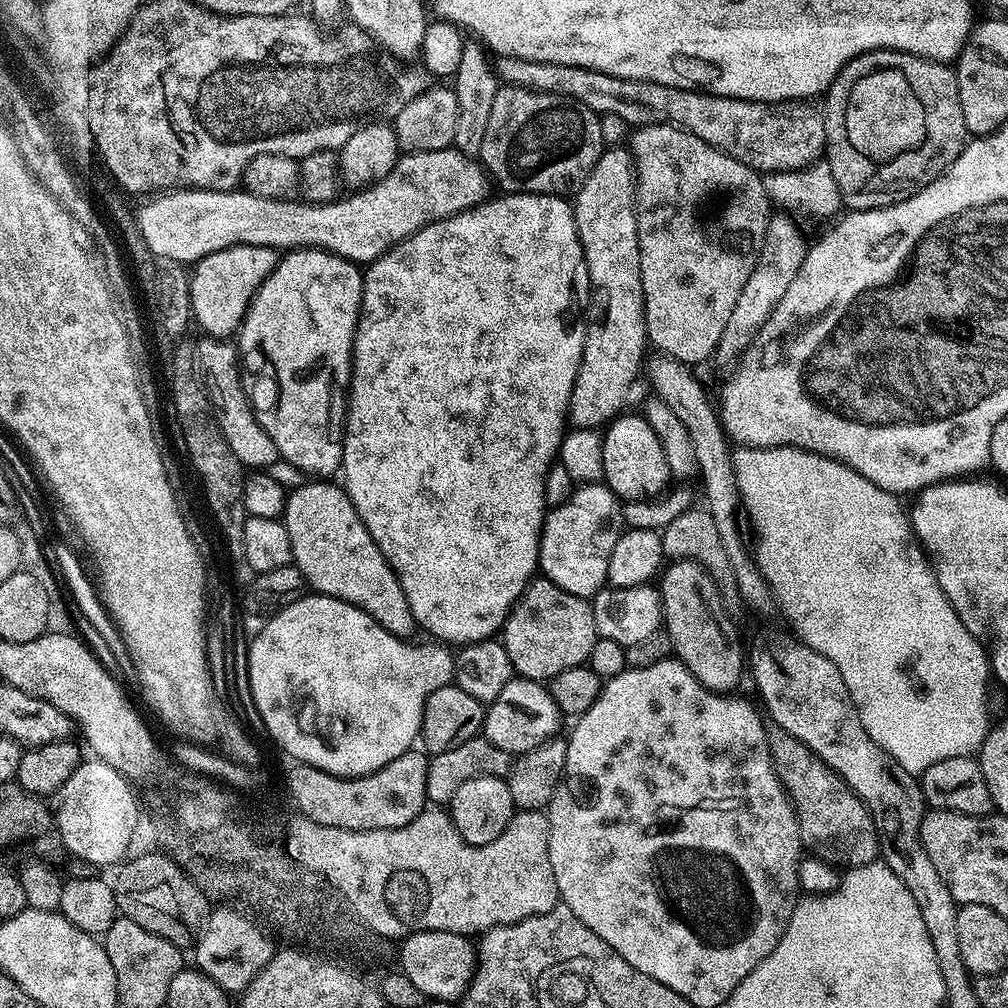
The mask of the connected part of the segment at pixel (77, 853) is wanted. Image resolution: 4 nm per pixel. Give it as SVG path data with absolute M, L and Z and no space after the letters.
M88 758L80 763L74 774L70 774L68 781L60 787L60 801L54 804L56 825L62 834L65 849L75 859L97 866L115 866L129 855L132 835L138 832L138 796L136 792L132 793L128 780L129 777L114 770L114 766Z

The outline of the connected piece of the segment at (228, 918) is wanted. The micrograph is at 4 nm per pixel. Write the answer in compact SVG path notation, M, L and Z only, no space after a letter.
M220 906L209 911L208 921L194 945L195 967L205 972L219 988L229 994L243 993L250 981L270 962L274 951L273 941L263 937L256 926L244 928L244 920L236 916L232 906Z

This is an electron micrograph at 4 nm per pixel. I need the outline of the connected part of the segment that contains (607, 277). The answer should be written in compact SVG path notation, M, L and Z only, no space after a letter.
M605 147L604 152L598 158L598 162L594 166L594 170L586 178L586 182L574 196L574 211L576 214L576 229L578 230L578 238L580 239L580 248L584 252L582 261L583 267L588 268L588 280L592 283L592 305L588 308L588 320L586 331L584 334L584 353L582 354L582 362L580 369L576 375L574 382L574 390L570 394L570 406L568 407L569 421L576 428L599 429L601 426L607 425L609 422L621 415L624 403L628 400L628 391L632 388L632 383L636 380L636 375L641 375L642 365L646 360L646 351L644 352L644 344L646 348L646 329L644 326L644 291L642 290L642 278L640 277L640 247L638 246L638 229L636 228L636 178L634 175L634 165L632 163L632 153L627 147Z

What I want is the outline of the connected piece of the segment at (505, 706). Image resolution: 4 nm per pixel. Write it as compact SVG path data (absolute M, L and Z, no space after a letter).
M513 678L502 686L502 694L487 705L482 735L509 754L519 754L534 750L539 744L553 739L559 733L556 731L560 728L560 720L560 707L541 681Z

